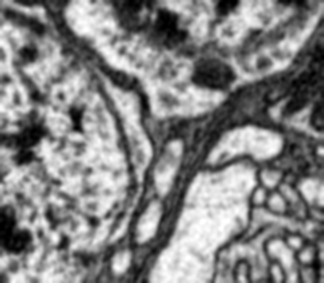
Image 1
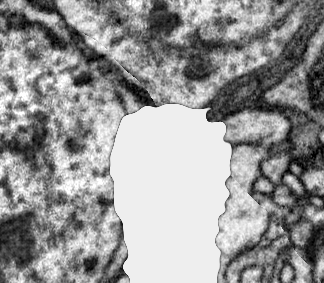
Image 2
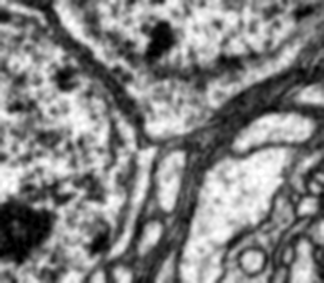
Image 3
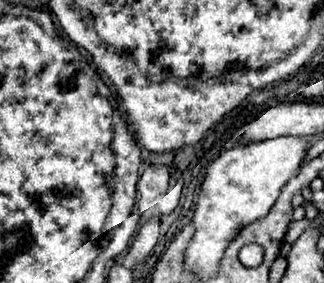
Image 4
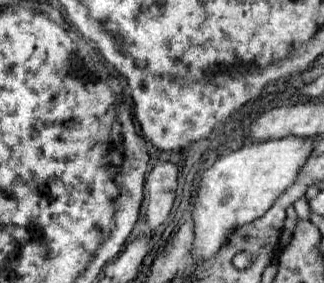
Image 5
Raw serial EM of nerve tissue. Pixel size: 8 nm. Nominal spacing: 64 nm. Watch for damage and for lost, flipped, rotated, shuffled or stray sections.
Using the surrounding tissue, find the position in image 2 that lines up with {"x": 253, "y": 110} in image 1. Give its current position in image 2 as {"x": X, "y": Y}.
{"x": 244, "y": 100}

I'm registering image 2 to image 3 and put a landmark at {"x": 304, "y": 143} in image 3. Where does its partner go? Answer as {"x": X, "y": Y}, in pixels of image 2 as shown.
{"x": 285, "y": 137}

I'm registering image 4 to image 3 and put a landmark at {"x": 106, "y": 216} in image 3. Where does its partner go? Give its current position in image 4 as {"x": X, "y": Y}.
{"x": 88, "y": 227}

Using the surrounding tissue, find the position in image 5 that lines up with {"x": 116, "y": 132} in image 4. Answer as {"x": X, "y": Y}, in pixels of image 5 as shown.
{"x": 125, "y": 125}

